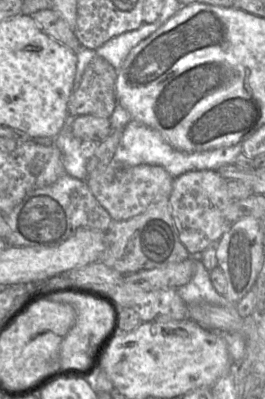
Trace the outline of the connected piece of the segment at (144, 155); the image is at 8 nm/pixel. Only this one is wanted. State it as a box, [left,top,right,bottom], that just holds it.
[113,121,242,178]

